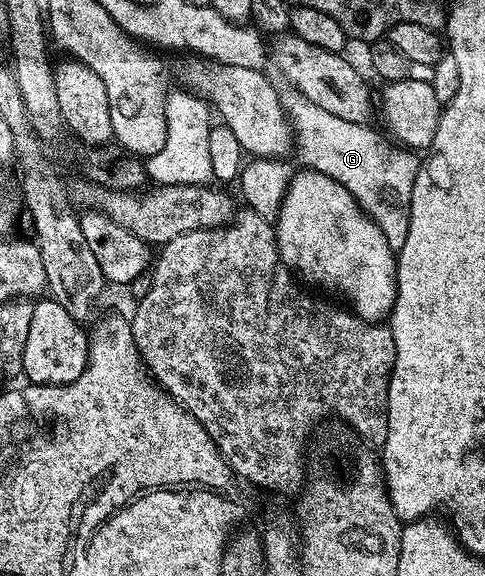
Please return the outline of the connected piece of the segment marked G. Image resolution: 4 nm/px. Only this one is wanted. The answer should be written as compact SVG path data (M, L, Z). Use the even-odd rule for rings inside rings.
M313 111L317 115L317 123L321 123L321 135L313 135L313 143L309 147L317 147L317 166L312 170L323 173L343 185L353 195L354 202L367 215L377 228L385 235L389 246L399 249L407 237L407 225L409 224L409 210L411 209L411 193L415 185L417 171L423 166L422 160L416 159L416 154L410 150L394 147L391 149L375 132L372 126L363 123L343 121L343 117L335 117L335 113L326 111Z

